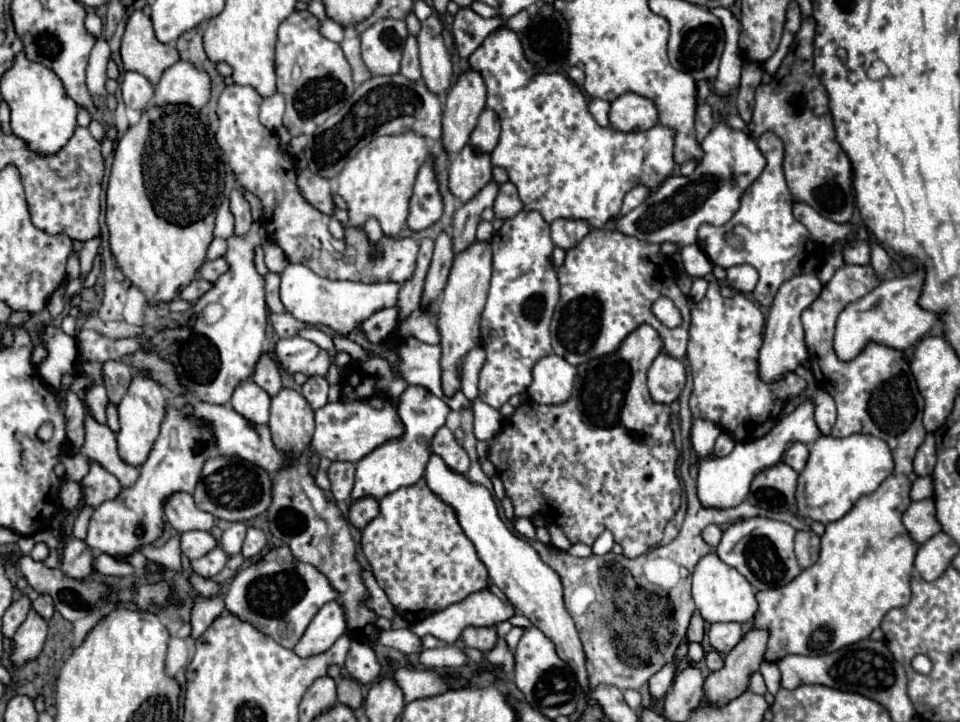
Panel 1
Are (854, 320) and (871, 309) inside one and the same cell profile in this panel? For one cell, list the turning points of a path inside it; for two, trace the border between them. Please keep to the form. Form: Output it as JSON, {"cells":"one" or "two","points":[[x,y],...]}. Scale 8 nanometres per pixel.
{"cells":"one","points":[[862,325]]}

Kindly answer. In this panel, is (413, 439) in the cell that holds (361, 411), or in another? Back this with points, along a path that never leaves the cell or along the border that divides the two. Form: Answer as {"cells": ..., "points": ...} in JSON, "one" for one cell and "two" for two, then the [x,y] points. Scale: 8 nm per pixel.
{"cells":"two","points":[[355,464],[357,461],[364,459],[369,453],[372,453],[377,447],[393,439],[400,439],[405,434],[405,424],[400,418],[397,401]]}

